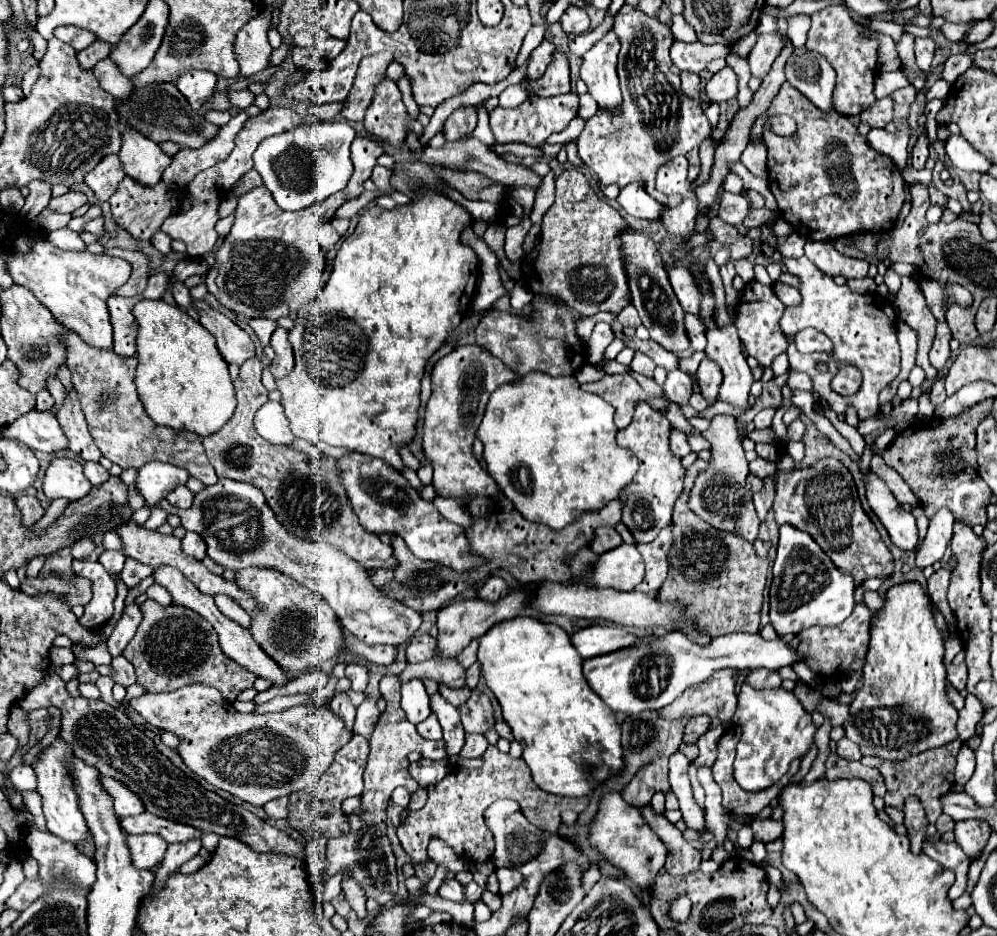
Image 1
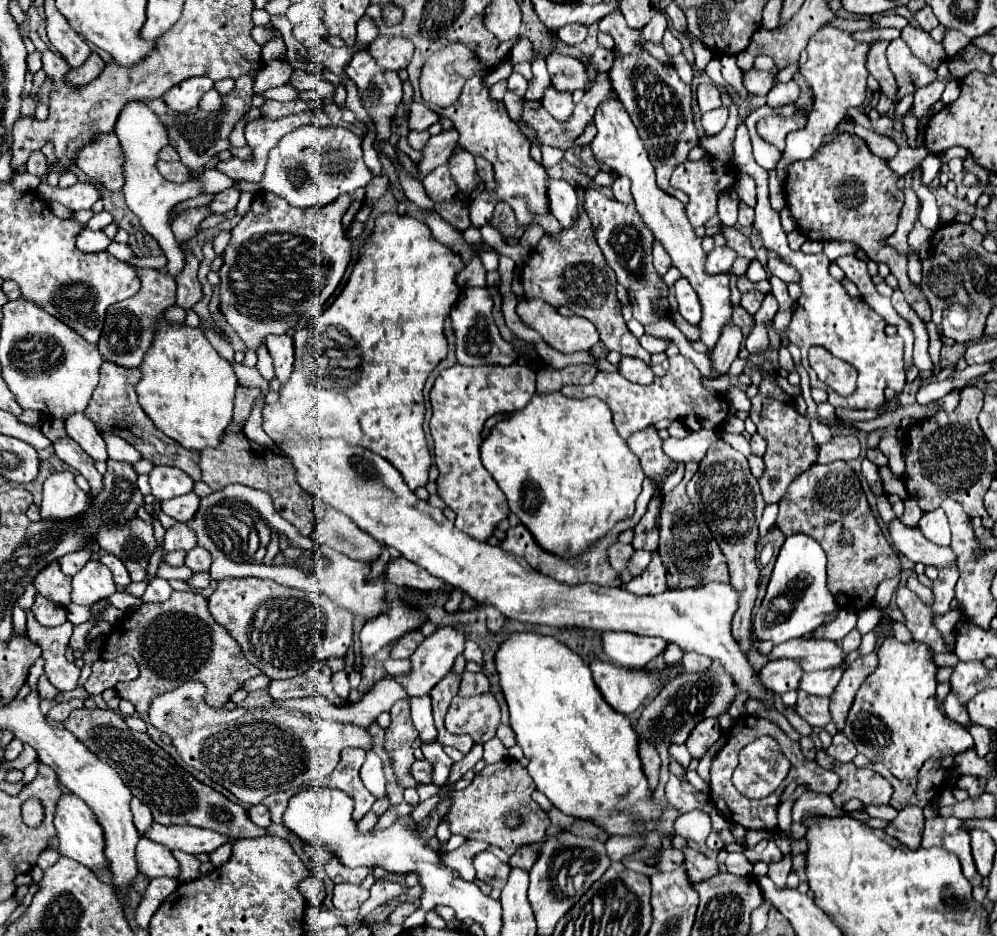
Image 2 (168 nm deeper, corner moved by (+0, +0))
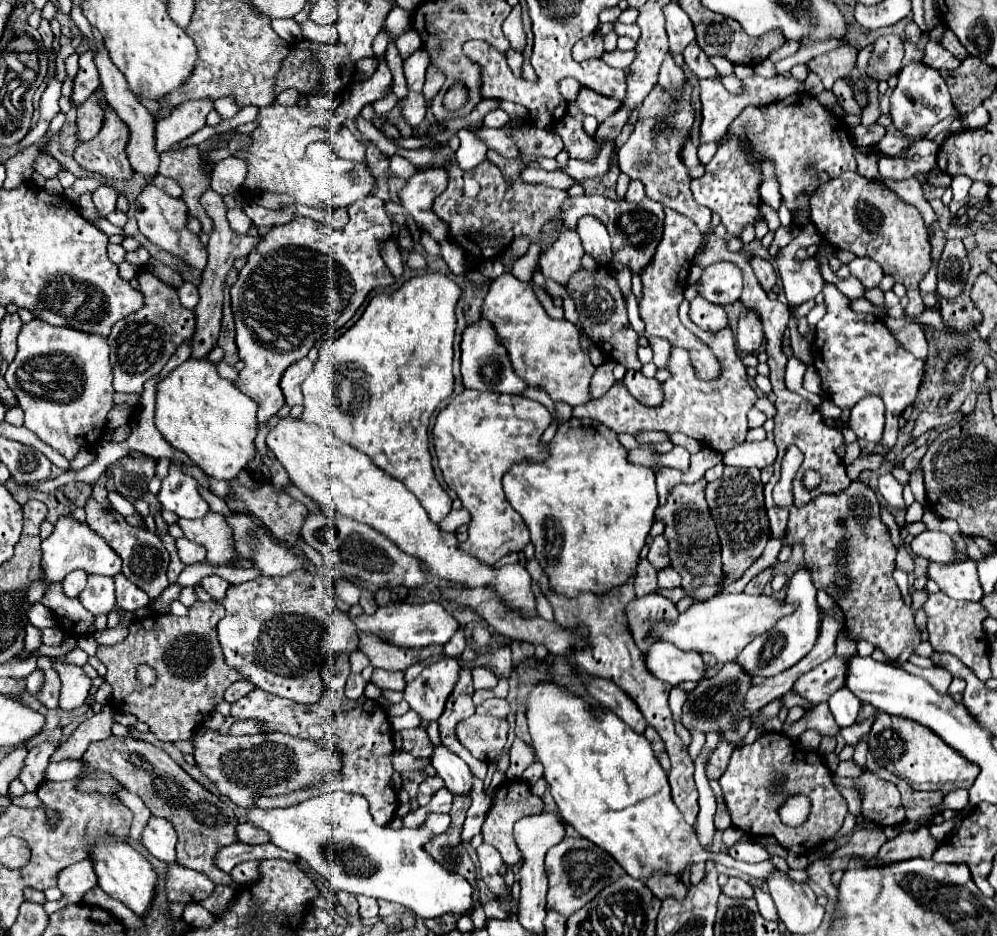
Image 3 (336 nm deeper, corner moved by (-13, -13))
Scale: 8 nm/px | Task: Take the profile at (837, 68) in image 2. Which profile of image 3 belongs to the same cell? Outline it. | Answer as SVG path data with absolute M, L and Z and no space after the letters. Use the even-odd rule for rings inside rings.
M838 48L828 54L812 58L808 66L812 72L816 72L820 76L824 88L830 90L838 78L852 74L852 70L856 66L856 50L854 48Z

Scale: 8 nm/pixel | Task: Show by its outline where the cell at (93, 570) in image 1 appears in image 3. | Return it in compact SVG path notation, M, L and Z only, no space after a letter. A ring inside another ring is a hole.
M88 576L88 586L80 594L82 606L94 616L108 614L116 606L116 586L110 576Z

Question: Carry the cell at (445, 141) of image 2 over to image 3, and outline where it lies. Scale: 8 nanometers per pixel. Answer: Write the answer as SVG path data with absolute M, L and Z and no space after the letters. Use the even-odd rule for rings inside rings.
M432 166L416 172L400 192L402 206L416 220L418 226L426 228L438 242L448 238L446 222L438 220L432 212L432 202L448 186L448 170L444 166Z

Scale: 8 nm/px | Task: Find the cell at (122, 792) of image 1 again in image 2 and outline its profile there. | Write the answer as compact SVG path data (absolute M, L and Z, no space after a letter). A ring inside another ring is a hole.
M131 799L131 811L133 811L133 823L137 827L137 833L139 837L143 837L149 827L153 825L153 815L149 811L147 805L143 805L139 799Z

